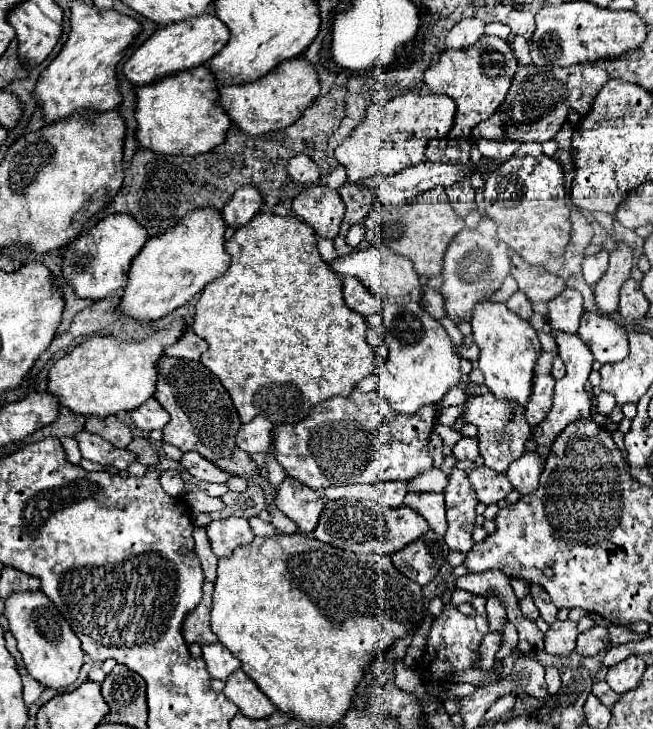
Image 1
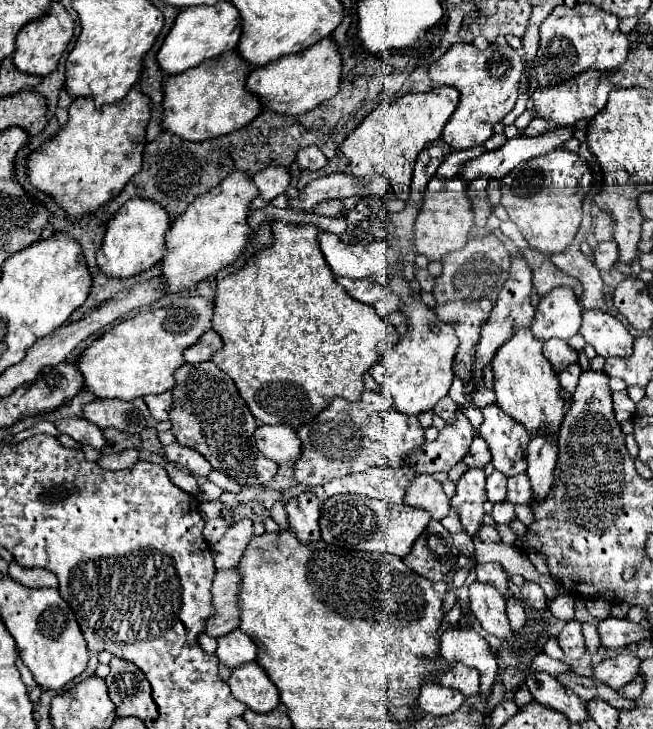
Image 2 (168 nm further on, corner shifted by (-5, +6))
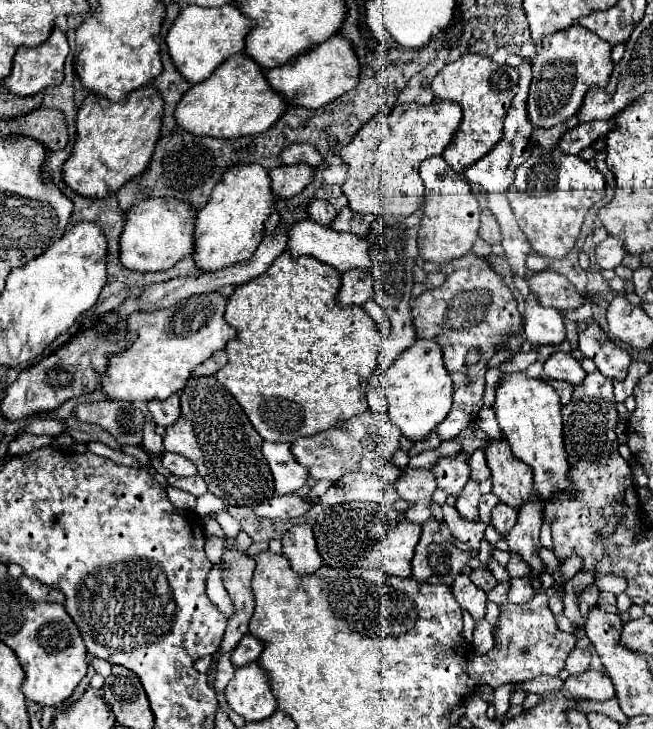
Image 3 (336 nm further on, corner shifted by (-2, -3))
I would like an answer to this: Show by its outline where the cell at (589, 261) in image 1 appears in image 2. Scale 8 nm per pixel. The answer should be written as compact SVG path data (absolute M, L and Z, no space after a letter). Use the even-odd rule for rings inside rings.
M607 240L607 242L599 242L597 248L595 248L595 266L599 270L609 270L613 268L613 264L617 262L619 258L619 248L617 248L617 242L615 240Z

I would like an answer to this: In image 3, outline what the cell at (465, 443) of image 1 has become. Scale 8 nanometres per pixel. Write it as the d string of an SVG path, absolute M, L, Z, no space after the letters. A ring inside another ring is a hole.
M476 449L470 459L468 459L468 465L470 465L470 479L474 481L484 481L490 477L490 469L486 465L486 457L484 457L484 449Z

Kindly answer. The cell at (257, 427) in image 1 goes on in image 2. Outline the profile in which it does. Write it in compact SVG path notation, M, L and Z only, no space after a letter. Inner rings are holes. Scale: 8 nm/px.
M259 426L255 430L255 442L263 456L273 458L273 462L295 462L301 458L301 440L295 430L281 426Z

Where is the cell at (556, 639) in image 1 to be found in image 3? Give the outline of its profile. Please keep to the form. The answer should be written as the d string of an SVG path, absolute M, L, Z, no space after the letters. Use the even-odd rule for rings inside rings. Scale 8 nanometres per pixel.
M574 647L572 653L568 655L568 661L566 661L566 669L570 671L570 675L578 675L578 673L586 671L588 665L590 665L590 653L586 649Z

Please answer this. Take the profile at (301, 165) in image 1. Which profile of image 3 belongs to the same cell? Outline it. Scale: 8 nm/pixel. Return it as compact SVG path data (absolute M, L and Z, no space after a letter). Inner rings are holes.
M294 143L294 145L286 147L280 157L288 165L300 165L300 163L306 163L310 167L322 165L322 155L308 143Z

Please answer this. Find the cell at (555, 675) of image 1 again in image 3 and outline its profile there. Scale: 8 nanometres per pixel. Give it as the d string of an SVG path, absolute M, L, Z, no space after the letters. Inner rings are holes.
M474 569L474 571L470 573L470 579L472 579L472 583L474 583L476 587L480 587L480 589L486 591L486 593L488 593L490 589L494 589L496 583L498 583L488 569Z

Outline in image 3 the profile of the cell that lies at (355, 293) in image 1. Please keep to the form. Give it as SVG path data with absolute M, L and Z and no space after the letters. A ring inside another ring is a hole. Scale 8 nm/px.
M352 269L342 273L342 285L336 295L336 303L342 307L354 307L364 305L374 295L372 291L372 275L370 271Z

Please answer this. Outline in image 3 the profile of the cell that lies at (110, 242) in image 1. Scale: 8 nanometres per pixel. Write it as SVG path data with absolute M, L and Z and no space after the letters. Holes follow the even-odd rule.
M146 199L132 205L126 213L126 223L120 235L120 263L126 269L152 273L176 265L182 257L192 253L192 229L196 213L188 205L170 199Z

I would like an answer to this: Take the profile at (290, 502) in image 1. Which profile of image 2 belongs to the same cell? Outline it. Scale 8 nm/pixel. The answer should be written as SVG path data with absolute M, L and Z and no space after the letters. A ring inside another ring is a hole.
M303 492L299 498L289 500L285 510L289 514L291 532L301 544L317 542L319 536L319 500L311 492Z

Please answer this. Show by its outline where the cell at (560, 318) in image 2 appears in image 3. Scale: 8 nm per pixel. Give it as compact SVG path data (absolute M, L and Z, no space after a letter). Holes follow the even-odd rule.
M534 293L526 299L526 313L524 313L524 335L534 345L552 345L558 347L566 339L564 315L560 309L542 307Z

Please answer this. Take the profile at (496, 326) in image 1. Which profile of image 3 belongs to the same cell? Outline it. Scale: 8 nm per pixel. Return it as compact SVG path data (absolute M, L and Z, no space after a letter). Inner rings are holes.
M524 371L504 373L500 377L500 383L496 387L496 399L494 399L496 419L500 423L504 437L510 441L514 455L534 469L534 489L538 491L538 495L544 501L548 501L548 497L552 497L556 491L564 491L564 489L568 489L568 485L572 485L570 479L566 477L568 461L566 461L566 449L564 449L564 437L562 437L562 415L560 415L560 411L562 411L562 403L560 403L558 393L544 379L532 379Z

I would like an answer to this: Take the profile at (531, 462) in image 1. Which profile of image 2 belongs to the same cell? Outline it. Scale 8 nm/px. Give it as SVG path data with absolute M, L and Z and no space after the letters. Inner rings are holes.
M527 474L509 478L507 498L509 504L529 504L531 500L531 484L527 484Z

